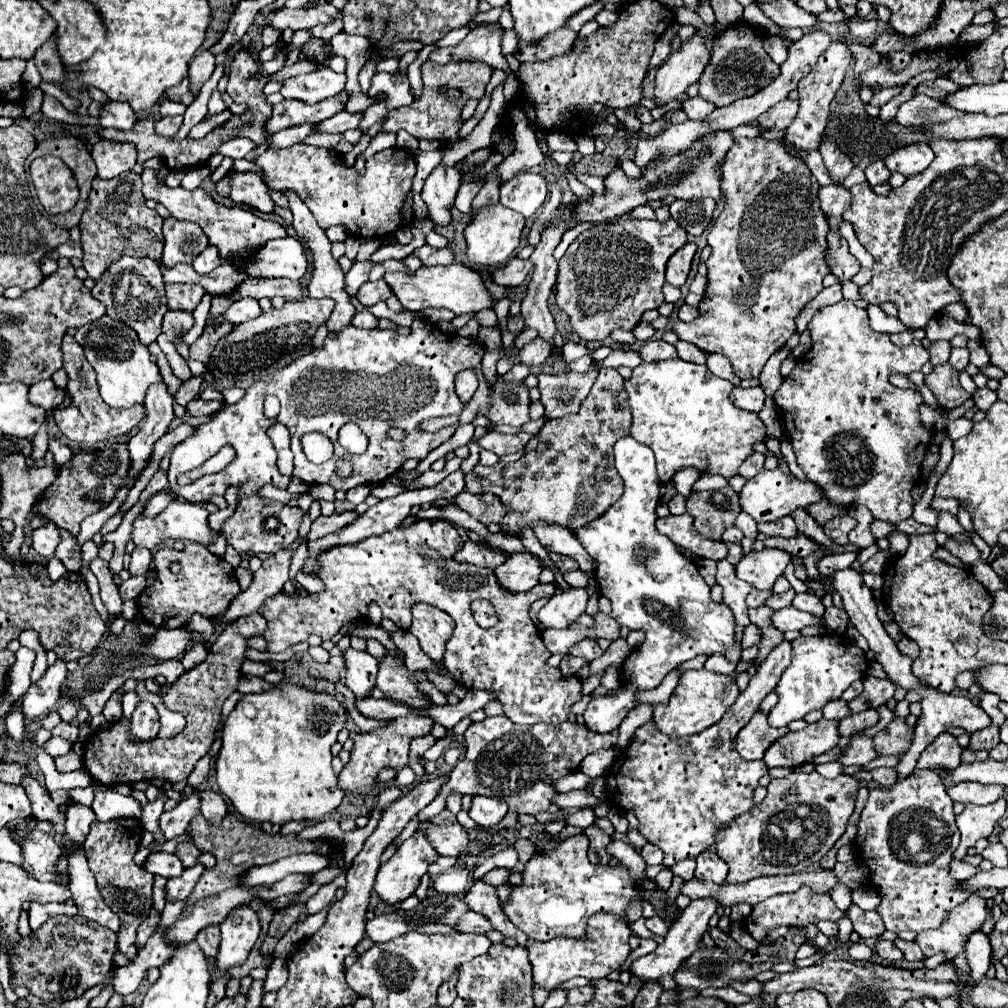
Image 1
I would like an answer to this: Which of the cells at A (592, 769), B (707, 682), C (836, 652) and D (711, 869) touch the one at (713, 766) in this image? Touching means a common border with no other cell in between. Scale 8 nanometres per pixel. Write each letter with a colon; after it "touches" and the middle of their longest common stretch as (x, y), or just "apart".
A: touches (611, 763)
B: touches (699, 731)
C: touches (786, 666)
D: touches (704, 851)

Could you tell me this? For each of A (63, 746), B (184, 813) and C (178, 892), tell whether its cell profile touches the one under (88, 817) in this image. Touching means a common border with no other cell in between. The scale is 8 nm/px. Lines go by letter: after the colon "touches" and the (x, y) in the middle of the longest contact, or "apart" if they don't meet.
A: apart
B: apart
C: apart

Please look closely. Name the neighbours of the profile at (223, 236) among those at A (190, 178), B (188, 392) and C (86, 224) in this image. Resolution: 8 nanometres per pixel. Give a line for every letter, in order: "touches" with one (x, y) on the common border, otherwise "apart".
A: touches (189, 189)
B: apart
C: touches (141, 187)

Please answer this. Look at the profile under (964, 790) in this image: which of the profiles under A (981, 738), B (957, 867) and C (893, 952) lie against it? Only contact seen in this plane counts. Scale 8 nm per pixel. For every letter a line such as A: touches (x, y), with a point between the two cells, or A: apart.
A: apart
B: apart
C: apart

